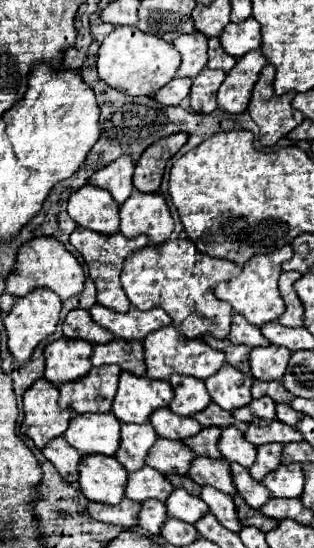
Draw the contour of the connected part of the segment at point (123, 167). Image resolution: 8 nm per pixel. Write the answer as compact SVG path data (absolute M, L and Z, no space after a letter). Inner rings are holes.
M120 157L112 163L108 163L104 169L96 171L92 177L90 177L90 183L92 185L98 185L106 191L112 193L112 197L118 201L118 203L124 203L130 193L134 191L134 185L132 185L132 175L134 175L134 163L130 157Z

